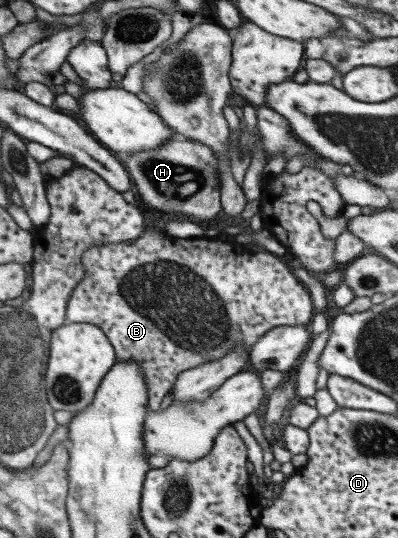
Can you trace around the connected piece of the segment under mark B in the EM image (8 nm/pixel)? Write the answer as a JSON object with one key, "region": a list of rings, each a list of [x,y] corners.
{"region":[[[144,228],[140,237],[122,243],[111,243],[100,247],[90,247],[80,255],[80,266],[83,268],[83,276],[80,283],[74,287],[70,297],[68,297],[65,320],[68,323],[88,323],[96,325],[107,336],[116,358],[116,362],[130,362],[138,364],[143,370],[144,382],[147,388],[147,408],[158,410],[158,405],[162,402],[164,395],[171,390],[176,375],[179,372],[196,368],[204,363],[216,361],[228,351],[232,351],[239,342],[243,343],[246,354],[250,347],[271,328],[278,325],[306,325],[312,316],[312,302],[302,281],[295,278],[291,273],[289,264],[279,256],[274,256],[268,252],[259,250],[253,252],[246,246],[236,242],[225,242],[222,240],[212,240],[212,238],[193,237],[192,239],[182,239],[170,237],[163,232],[158,232],[154,228]]]}

